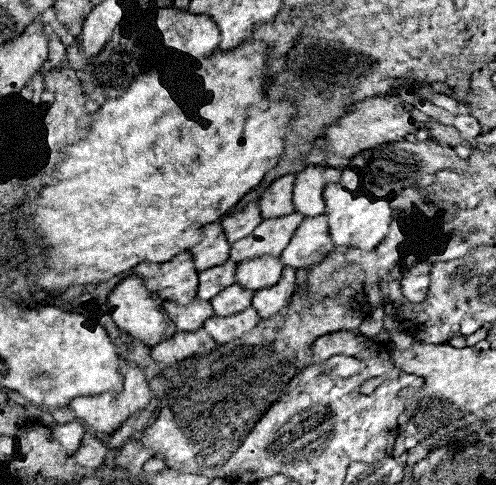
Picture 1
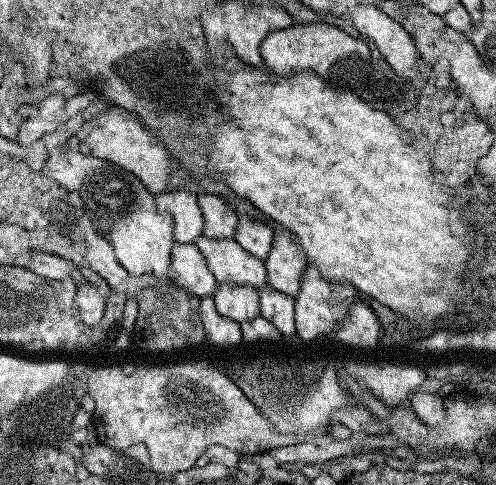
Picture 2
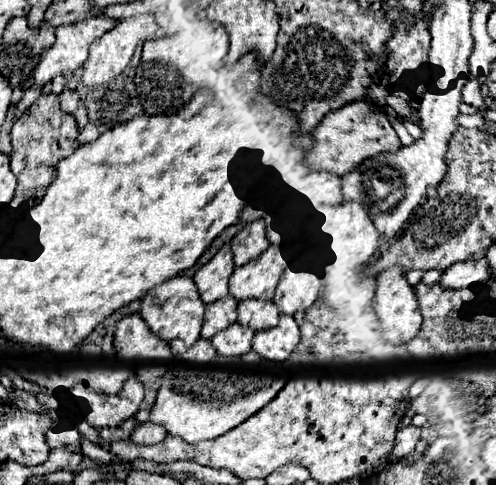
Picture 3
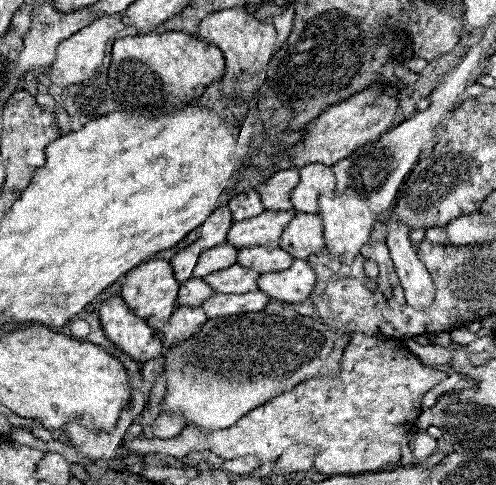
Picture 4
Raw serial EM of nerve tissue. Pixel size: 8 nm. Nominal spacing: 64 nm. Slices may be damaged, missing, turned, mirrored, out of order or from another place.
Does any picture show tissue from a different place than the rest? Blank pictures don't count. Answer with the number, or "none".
none

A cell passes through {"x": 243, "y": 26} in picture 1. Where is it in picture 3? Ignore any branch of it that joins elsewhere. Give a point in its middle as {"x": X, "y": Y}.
{"x": 250, "y": 24}

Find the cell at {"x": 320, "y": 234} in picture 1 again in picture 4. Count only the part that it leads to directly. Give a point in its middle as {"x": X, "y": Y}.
{"x": 305, "y": 236}

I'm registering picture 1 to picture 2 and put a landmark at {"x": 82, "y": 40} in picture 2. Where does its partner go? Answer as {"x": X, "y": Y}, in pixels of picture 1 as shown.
{"x": 409, "y": 45}

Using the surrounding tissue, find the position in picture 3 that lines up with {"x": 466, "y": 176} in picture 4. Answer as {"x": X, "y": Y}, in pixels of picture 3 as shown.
{"x": 476, "y": 219}

